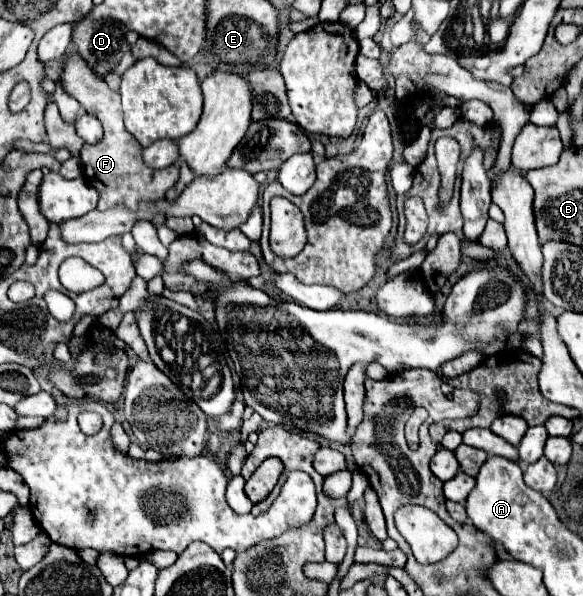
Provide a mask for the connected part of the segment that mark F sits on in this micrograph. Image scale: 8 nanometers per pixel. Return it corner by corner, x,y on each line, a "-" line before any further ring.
75,52
65,54
65,66
63,66
59,80
65,86
65,92
69,96
73,96
89,114
93,114
103,124
103,132
105,132
103,140
97,144
83,144
83,148
79,152
79,158
83,164
83,174
89,180
89,184
99,192
97,210
107,210
117,202
123,202
125,206
129,206
129,210
137,210
139,202
163,200
165,192
179,178
179,164
155,170
143,162
143,158
141,158
143,148
123,126
121,96
117,92
113,92
101,78
97,78
93,74
93,70
89,70
85,66
85,60
81,56
77,56

